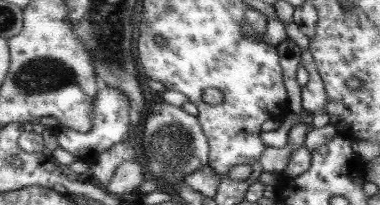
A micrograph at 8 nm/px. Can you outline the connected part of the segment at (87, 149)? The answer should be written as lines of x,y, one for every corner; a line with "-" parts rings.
107,85
96,90
90,106
89,119
91,119
91,129
88,134
72,133
61,127
55,129
57,147
69,152
69,154
75,156
75,159
88,164
93,163
97,155
101,155
105,150
123,143
129,136
129,127
134,123
128,98
124,96
122,90

